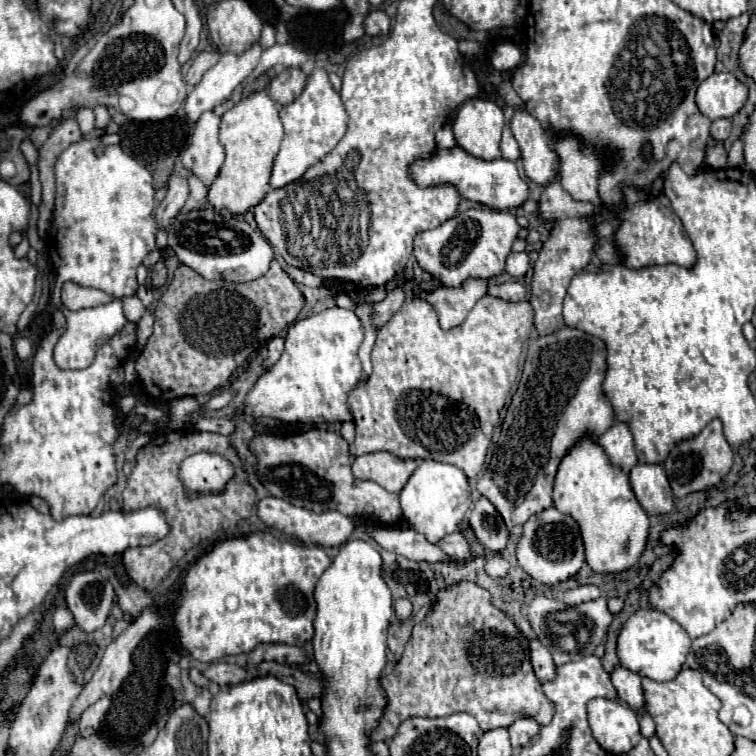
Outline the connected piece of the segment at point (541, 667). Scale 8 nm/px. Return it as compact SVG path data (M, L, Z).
M530 639L528 641L530 645L530 661L532 661L532 667L534 667L534 673L540 681L550 681L554 679L554 661L552 661L552 655L550 651L538 641L538 639Z

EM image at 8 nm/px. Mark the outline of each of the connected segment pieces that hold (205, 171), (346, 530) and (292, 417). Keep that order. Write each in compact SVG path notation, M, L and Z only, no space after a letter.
M214 111L204 113L196 121L192 141L182 155L184 167L198 175L204 185L210 185L216 179L224 163L224 145L218 139L218 125L220 117Z
M264 497L258 501L258 517L268 525L274 527L286 535L292 535L300 539L306 545L322 545L322 547L340 547L350 533L354 531L354 521L338 511L324 511L324 513L314 513L304 507L294 507L292 503L278 499L278 497Z
M340 307L292 323L282 357L256 381L246 397L244 411L254 417L266 415L284 423L304 425L354 421L348 395L368 383L358 359L362 335L362 323L356 313Z

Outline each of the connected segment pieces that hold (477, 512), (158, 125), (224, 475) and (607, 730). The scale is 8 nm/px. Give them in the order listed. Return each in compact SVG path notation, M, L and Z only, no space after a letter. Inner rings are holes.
M480 497L476 501L470 513L470 527L474 529L478 541L494 553L500 553L508 543L508 529L500 513L494 509L494 505L486 497Z
M172 117L172 119L164 119L164 121L126 121L120 125L120 135L122 135L122 147L128 149L132 153L132 157L136 157L144 167L150 169L152 177L154 177L154 189L162 189L168 185L168 177L174 169L174 161L178 157L178 153L182 151L182 147L186 147L188 141L188 127L184 119Z
M216 453L190 455L180 467L180 479L188 495L218 493L232 479L232 475L232 465Z
M592 699L588 721L594 739L608 753L626 753L642 739L636 713L614 699Z

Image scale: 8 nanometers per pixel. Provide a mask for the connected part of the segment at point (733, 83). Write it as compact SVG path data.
M712 73L700 83L696 93L698 109L712 121L720 117L734 117L748 99L748 87L732 73Z

